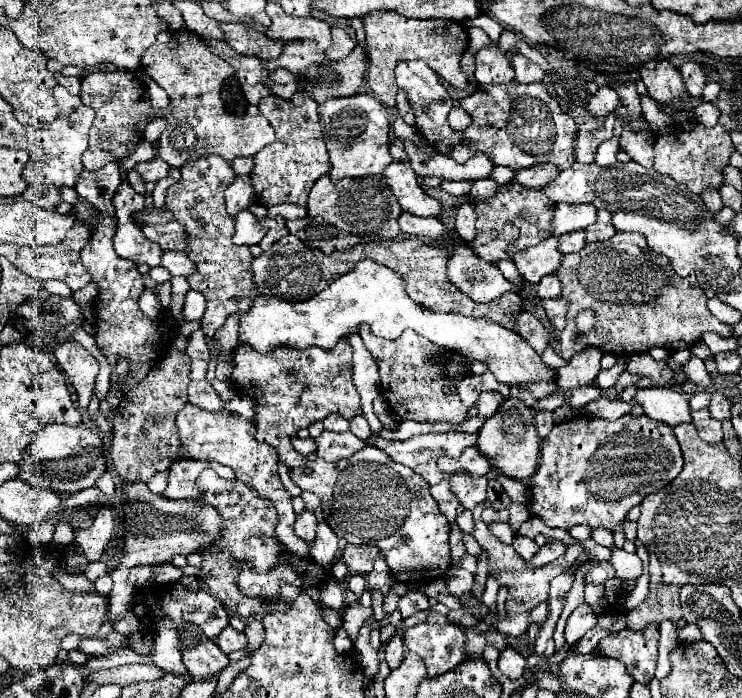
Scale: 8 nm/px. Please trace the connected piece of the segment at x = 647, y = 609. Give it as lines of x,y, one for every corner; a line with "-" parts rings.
654,552
650,554
650,592
644,602
634,606
632,610
626,610
622,604
608,604
608,610
616,610
618,618
626,620
626,628
630,630
642,630
648,624
660,624
664,620
670,620
676,624
682,618
682,608
678,600
678,586
666,586
662,582
660,562

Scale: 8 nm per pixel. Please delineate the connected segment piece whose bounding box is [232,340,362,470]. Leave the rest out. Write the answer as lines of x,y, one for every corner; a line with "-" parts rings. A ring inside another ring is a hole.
340,340
332,350
316,346
306,350
276,348
270,354
260,354
240,344
234,350
232,382
240,394
254,400
256,416
252,422
256,424
256,440
274,446
278,460
290,470
306,462
306,456
298,454
292,446
292,438
300,428
324,420
332,412
354,418
362,410
360,396
352,382
352,346
348,340

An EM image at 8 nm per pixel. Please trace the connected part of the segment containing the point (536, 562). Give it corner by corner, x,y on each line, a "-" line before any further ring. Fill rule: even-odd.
551,541
549,544
542,546
539,552
530,560
531,567
541,567
544,564
553,562
557,558
563,556
566,547
559,541

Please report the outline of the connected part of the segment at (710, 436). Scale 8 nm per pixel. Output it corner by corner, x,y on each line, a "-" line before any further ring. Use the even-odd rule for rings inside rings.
708,408
692,410
692,424
696,426
702,440
712,444
722,442
722,424
720,420
712,420
712,416
708,416

